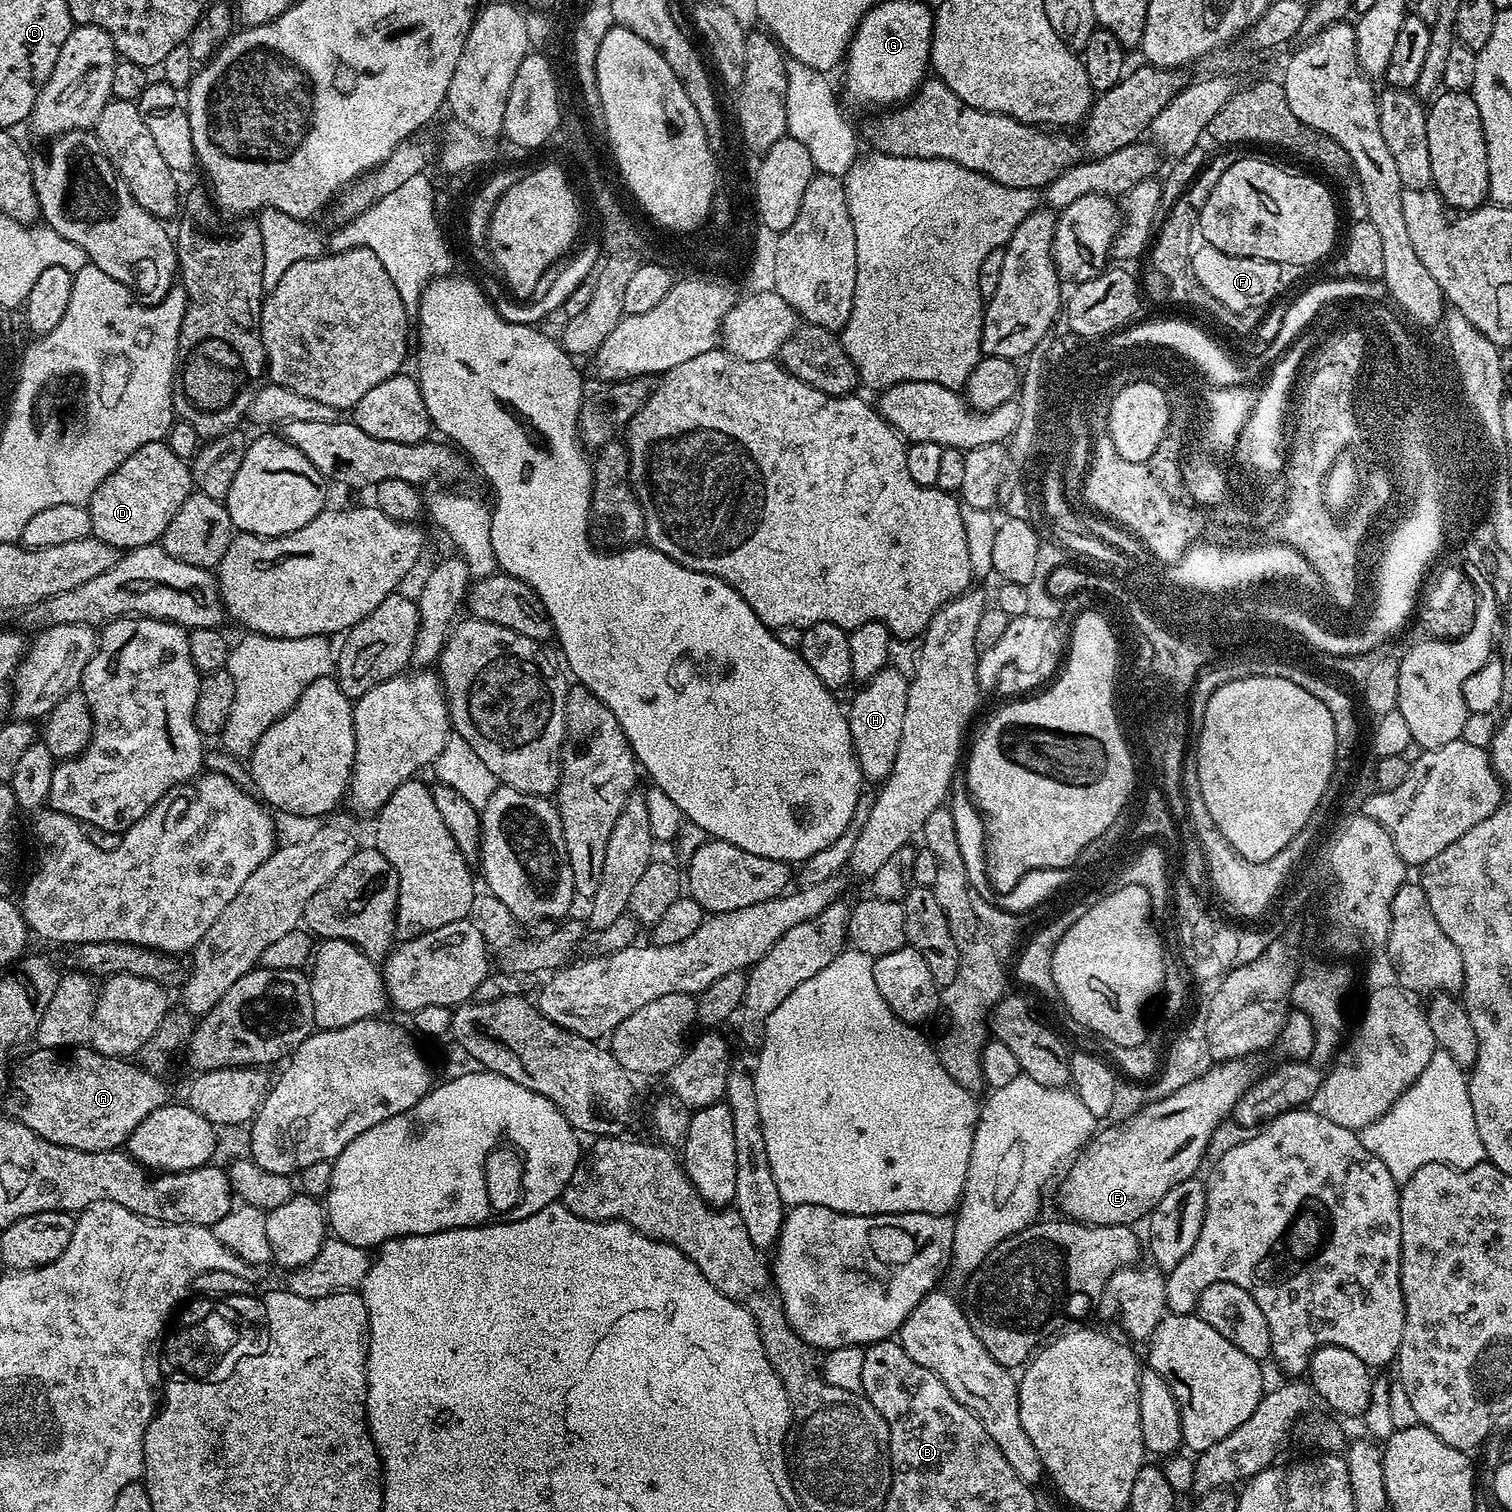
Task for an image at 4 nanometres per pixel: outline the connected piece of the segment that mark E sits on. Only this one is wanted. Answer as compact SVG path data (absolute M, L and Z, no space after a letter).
M1244 1058L1213 1063L1200 1077L1194 1078L1169 1097L1145 1103L1145 1108L1134 1113L1129 1120L1112 1124L1109 1128L1101 1127L1067 1165L1068 1173L1060 1188L1064 1208L1068 1211L1065 1213L1079 1223L1098 1226L1132 1226L1137 1223L1135 1220L1143 1221L1151 1216L1158 1202L1162 1202L1162 1198L1166 1198L1166 1194L1170 1194L1178 1182L1191 1180L1199 1173L1196 1171L1200 1163L1205 1163L1211 1136L1217 1127L1233 1115L1236 1103L1254 1083L1254 1075L1247 1068L1247 1063L1249 1061Z

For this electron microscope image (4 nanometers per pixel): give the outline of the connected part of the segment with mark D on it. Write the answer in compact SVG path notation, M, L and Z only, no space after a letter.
M164 441L150 442L122 462L94 490L86 507L92 523L92 535L118 550L141 548L163 537L178 506L194 491L189 461L178 458Z

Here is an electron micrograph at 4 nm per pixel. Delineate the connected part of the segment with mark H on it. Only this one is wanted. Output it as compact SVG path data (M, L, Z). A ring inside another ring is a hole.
M890 666L883 668L878 674L874 674L874 678L863 681L859 685L860 693L853 698L852 705L847 705L846 715L852 735L852 745L856 751L856 761L860 767L861 777L865 781L883 782L888 779L890 770L894 770L894 758L898 758L898 746L902 742L902 717L906 714L908 682L909 677L898 674L898 670Z

